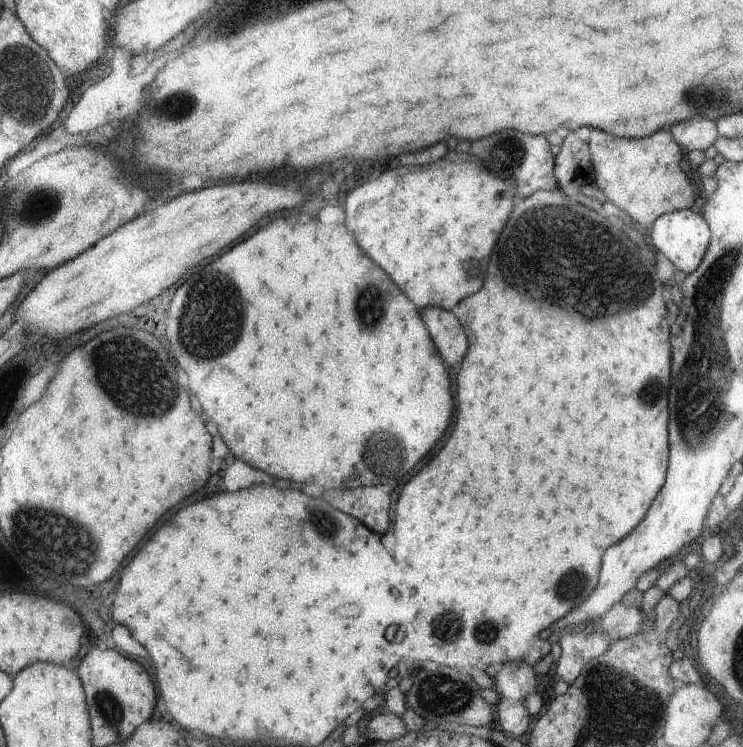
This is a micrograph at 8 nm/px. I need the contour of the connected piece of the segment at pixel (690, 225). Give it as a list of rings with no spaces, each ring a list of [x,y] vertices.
[[[691,209],[675,210],[659,216],[652,224],[650,246],[656,252],[662,252],[677,268],[680,275],[694,272],[702,262],[711,239],[711,228],[703,216]]]

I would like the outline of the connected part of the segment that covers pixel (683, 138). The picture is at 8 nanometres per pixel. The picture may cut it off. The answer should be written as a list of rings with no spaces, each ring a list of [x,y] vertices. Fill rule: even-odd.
[[[697,116],[688,119],[686,122],[674,124],[670,130],[674,140],[686,150],[702,150],[710,148],[720,134],[717,129],[717,122],[704,116]]]

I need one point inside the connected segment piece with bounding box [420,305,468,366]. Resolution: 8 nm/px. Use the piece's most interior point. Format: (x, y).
(444, 327)

